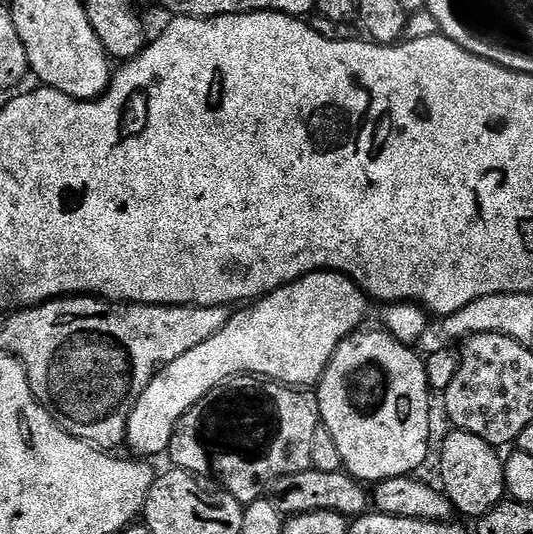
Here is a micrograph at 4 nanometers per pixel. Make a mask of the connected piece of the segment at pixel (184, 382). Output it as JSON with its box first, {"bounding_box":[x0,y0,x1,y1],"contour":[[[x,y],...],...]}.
{"bounding_box":[125,270,368,460],"contour":[[[318,270],[243,305],[239,314],[238,311],[231,313],[230,319],[224,324],[224,328],[220,328],[220,332],[216,332],[216,336],[204,340],[204,344],[192,348],[192,352],[184,352],[184,356],[172,360],[172,364],[162,367],[155,374],[132,408],[125,445],[130,446],[132,453],[139,454],[134,456],[142,460],[154,460],[150,458],[156,457],[157,454],[165,455],[170,449],[170,441],[180,419],[199,400],[208,396],[212,388],[230,378],[257,376],[280,382],[283,386],[313,387],[325,372],[326,365],[330,363],[330,357],[336,352],[338,345],[365,323],[362,321],[366,318],[366,305],[368,299],[362,290],[345,274],[336,274],[333,270]]]}

